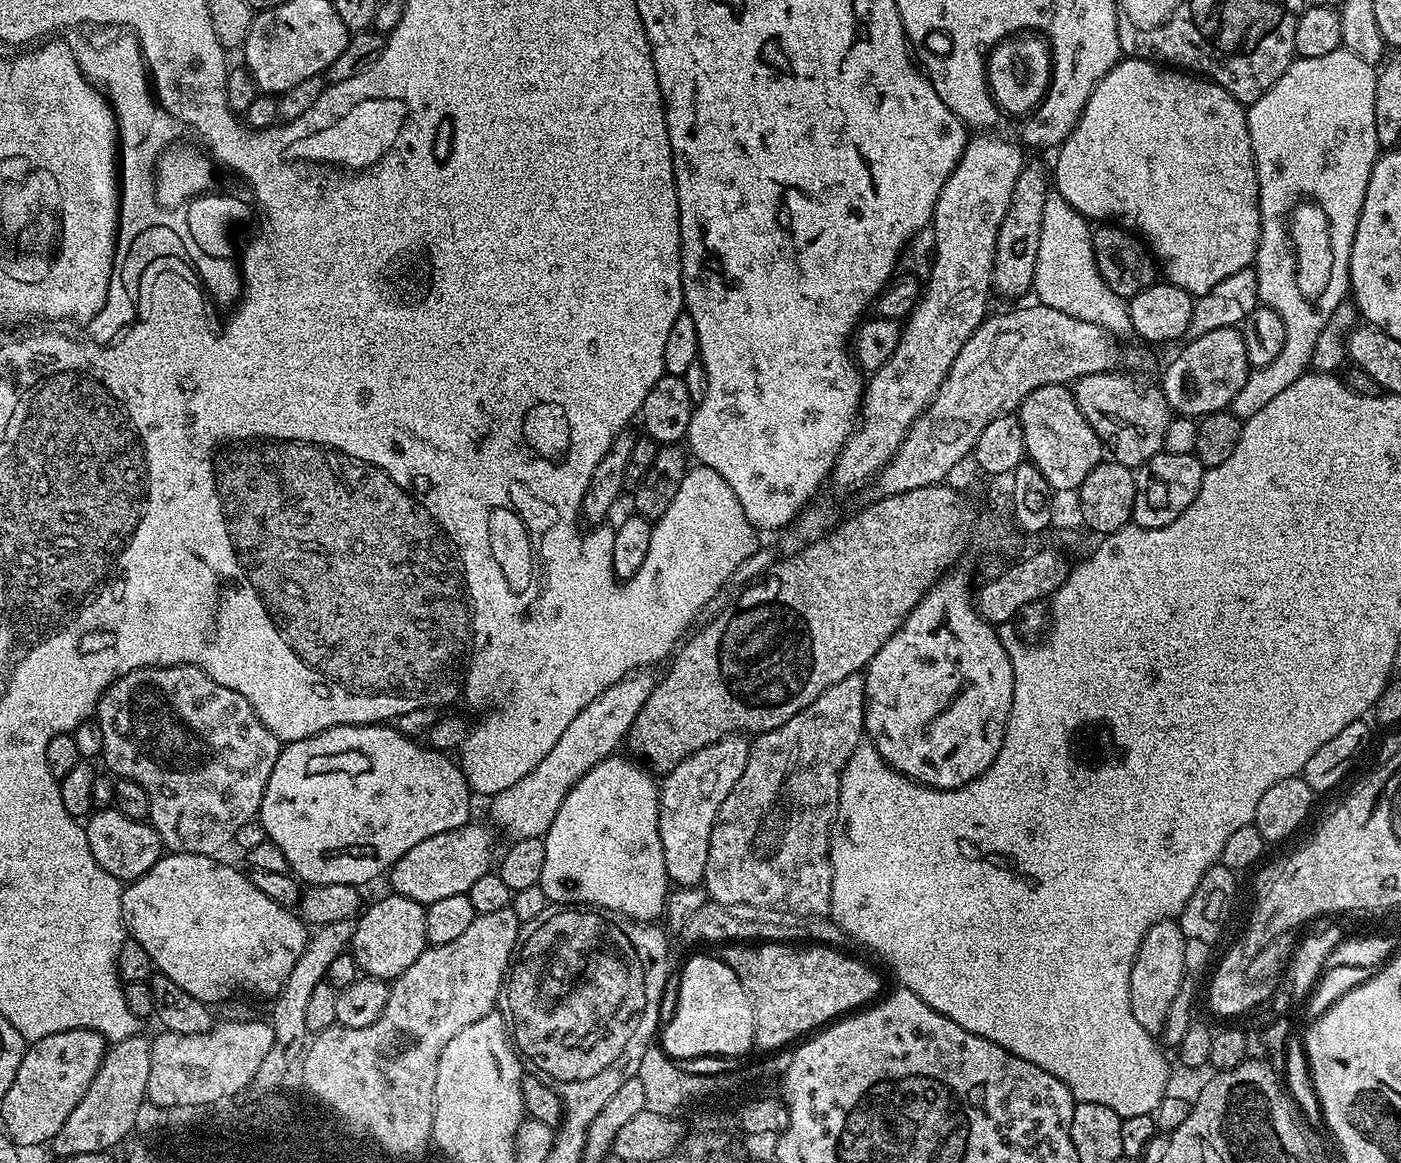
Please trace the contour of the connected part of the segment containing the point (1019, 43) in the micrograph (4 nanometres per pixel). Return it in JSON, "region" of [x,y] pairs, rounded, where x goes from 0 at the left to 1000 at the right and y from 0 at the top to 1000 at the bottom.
{"region":[[[738,27],[717,31],[706,46],[705,71],[712,92],[717,97],[734,99],[750,72],[751,52],[747,31]]]}

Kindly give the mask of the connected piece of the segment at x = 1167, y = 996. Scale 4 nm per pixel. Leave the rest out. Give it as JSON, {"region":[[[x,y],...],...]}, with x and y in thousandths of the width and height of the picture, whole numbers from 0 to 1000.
{"region":[[[839,790],[830,791],[821,796],[818,807],[815,807],[815,813],[812,813],[812,820],[807,834],[807,868],[809,868],[812,882],[815,882],[819,887],[828,889],[831,887],[835,865],[847,842],[845,831],[848,829],[848,815],[849,809],[845,807]]]}

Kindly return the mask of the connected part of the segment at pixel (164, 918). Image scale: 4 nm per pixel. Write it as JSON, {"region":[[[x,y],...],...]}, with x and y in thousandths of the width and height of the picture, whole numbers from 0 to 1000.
{"region":[[[124,733],[115,736],[113,741],[106,750],[94,758],[89,764],[87,786],[91,804],[94,807],[98,808],[101,813],[101,817],[104,817],[104,820],[107,820],[111,835],[113,838],[121,841],[121,844],[130,848],[130,851],[133,851],[133,855],[138,855],[138,858],[141,858],[145,863],[154,865],[161,860],[177,855],[174,853],[196,858],[201,851],[204,841],[207,841],[207,834],[210,834],[210,827],[213,827],[213,824],[216,824],[216,817],[220,813],[221,799],[211,783],[198,779],[198,776],[196,776],[196,772],[190,772],[190,769],[187,769],[187,765],[184,765],[184,762],[181,762],[179,752],[173,753],[170,747],[165,746],[163,743],[156,743],[156,740],[156,739],[150,736],[133,734],[132,733]]]}

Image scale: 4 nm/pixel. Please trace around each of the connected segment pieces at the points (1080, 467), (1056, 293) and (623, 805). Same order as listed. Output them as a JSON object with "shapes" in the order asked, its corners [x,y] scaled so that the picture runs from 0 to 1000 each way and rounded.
{"shapes":[[[[763,331],[741,332],[741,335],[736,337],[728,347],[727,357],[733,395],[744,406],[752,423],[770,421],[772,414],[775,414],[775,408],[789,395],[789,386],[778,363],[775,363],[772,353],[769,353]]],[[[756,167],[749,168],[745,178],[744,205],[741,208],[741,225],[737,246],[742,261],[758,267],[758,270],[772,273],[772,277],[781,277],[781,280],[787,280],[794,287],[804,286],[808,281],[805,258],[795,253],[795,249],[787,242],[787,236],[784,236],[777,190]]],[[[438,648],[434,653],[427,655],[423,661],[415,669],[411,675],[404,683],[403,689],[401,690],[400,696],[395,702],[395,707],[390,716],[387,720],[390,727],[390,742],[387,744],[387,755],[385,762],[391,770],[392,775],[403,779],[408,776],[411,779],[422,779],[425,782],[430,782],[435,786],[448,788],[452,793],[465,793],[473,788],[474,779],[477,776],[478,766],[478,758],[475,752],[475,738],[473,734],[473,721],[470,717],[470,700],[471,699],[471,679],[470,671],[468,666],[459,656],[449,652],[448,649]]]]}

